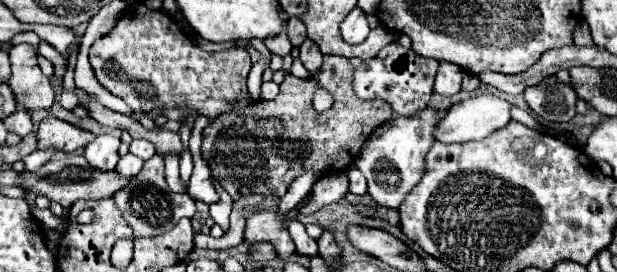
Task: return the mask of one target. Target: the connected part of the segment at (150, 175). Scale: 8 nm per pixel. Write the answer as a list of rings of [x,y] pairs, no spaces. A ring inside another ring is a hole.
[[[153,155],[149,161],[145,161],[141,173],[135,175],[131,185],[125,185],[125,189],[119,189],[113,195],[117,209],[121,209],[125,221],[137,233],[137,237],[157,237],[161,233],[167,233],[177,225],[183,217],[195,215],[195,199],[187,193],[173,193],[165,181],[165,163],[163,157]]]

